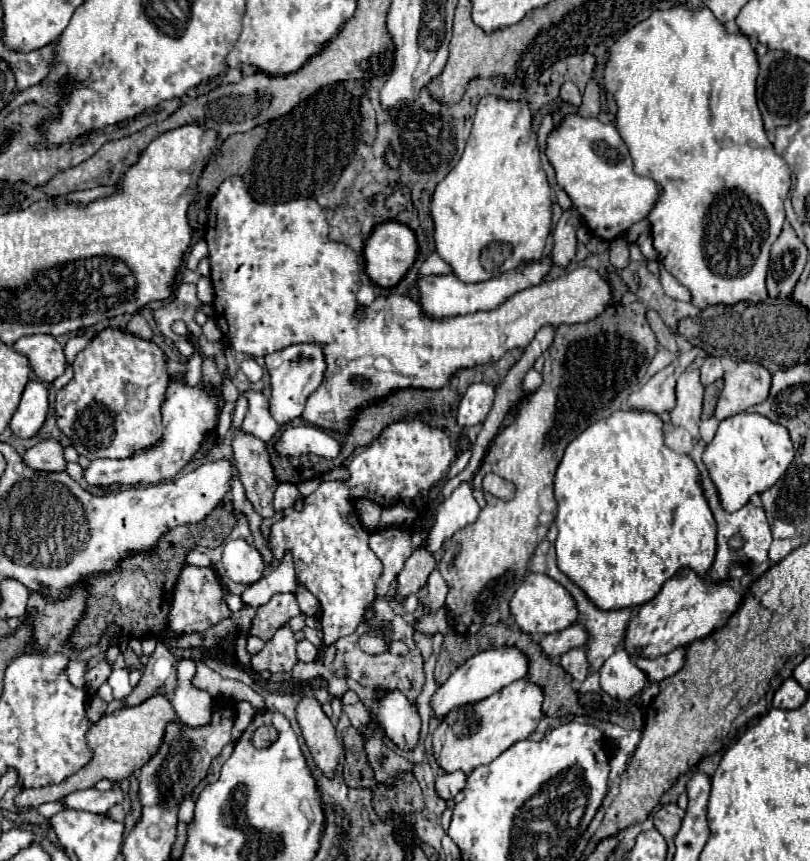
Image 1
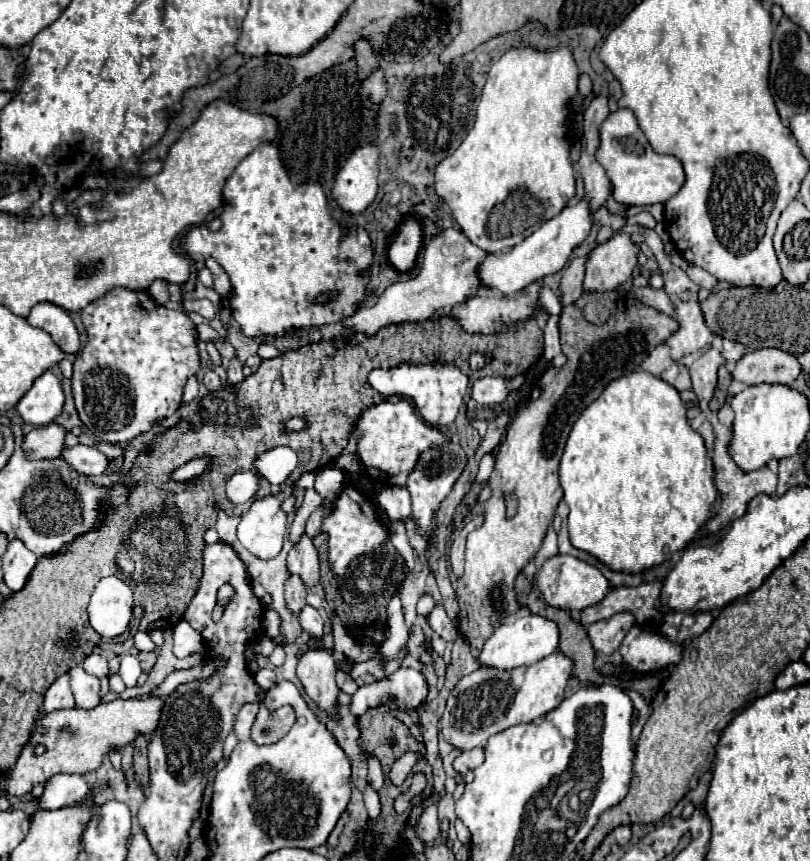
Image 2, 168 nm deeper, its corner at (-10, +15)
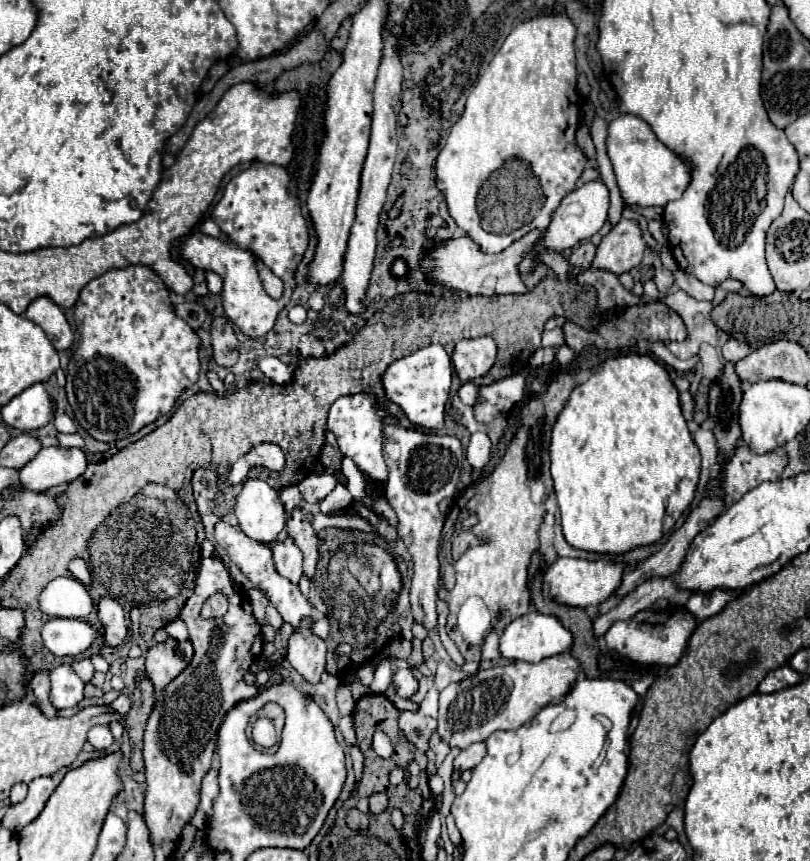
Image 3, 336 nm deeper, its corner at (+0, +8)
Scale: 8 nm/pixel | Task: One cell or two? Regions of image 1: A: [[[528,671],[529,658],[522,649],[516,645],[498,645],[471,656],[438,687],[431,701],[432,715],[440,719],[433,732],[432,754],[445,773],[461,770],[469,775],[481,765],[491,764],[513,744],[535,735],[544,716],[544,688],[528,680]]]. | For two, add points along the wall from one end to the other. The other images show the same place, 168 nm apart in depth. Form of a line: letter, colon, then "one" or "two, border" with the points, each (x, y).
A: two, border (527, 677), (516, 679), (483, 699), (456, 705), (440, 719)

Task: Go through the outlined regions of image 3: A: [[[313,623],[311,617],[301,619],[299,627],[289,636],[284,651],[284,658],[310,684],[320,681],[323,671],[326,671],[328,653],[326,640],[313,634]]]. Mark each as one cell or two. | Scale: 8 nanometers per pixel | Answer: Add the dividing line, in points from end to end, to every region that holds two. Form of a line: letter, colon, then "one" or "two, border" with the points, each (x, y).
A: one

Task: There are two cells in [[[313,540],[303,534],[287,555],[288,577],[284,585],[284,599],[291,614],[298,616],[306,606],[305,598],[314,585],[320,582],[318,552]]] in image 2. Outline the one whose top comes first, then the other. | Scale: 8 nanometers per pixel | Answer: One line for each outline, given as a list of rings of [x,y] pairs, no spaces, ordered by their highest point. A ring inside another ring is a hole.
[[[303,534],[300,541],[291,546],[286,559],[288,576],[299,576],[301,582],[306,585],[309,591],[320,582],[318,552],[313,545],[313,540]]]
[[[299,576],[287,577],[284,585],[284,599],[291,614],[298,616],[303,611],[308,592],[309,590],[307,590],[306,585],[303,585]]]

